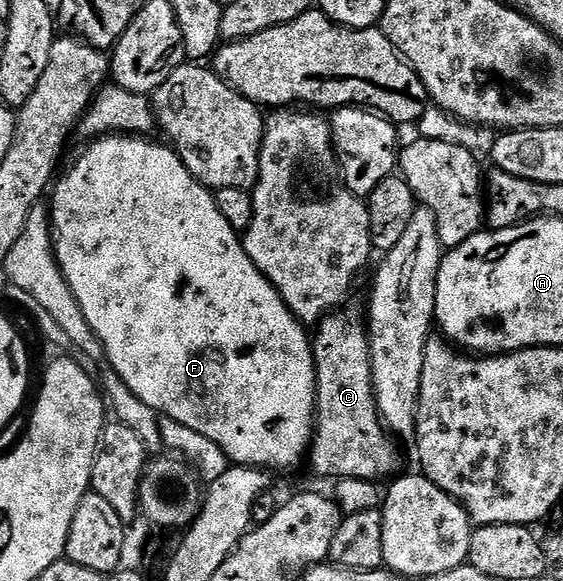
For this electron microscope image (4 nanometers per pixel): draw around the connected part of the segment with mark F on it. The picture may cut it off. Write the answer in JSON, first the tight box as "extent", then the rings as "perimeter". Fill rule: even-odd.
{"extent":[49,135,315,471],"perimeter":[[[108,135],[92,140],[91,145],[79,158],[75,161],[75,166],[67,173],[67,178],[60,183],[59,186],[54,186],[53,192],[49,197],[50,212],[51,212],[51,231],[54,236],[54,250],[57,263],[60,265],[60,270],[64,273],[65,279],[72,288],[73,295],[76,296],[77,303],[80,304],[81,311],[84,312],[85,319],[89,321],[89,325],[93,331],[98,335],[101,343],[104,345],[106,353],[106,362],[112,365],[128,385],[129,390],[141,399],[143,403],[155,409],[159,415],[176,420],[177,423],[186,425],[197,431],[200,435],[205,435],[205,438],[211,439],[227,456],[231,463],[236,465],[246,465],[262,469],[264,471],[272,471],[271,469],[291,469],[299,460],[308,456],[311,439],[315,431],[315,351],[313,348],[312,338],[309,336],[308,330],[305,328],[302,321],[296,319],[293,311],[289,311],[289,307],[285,303],[285,299],[281,299],[281,295],[277,291],[277,287],[273,287],[273,283],[269,283],[269,279],[265,276],[258,267],[253,263],[253,259],[249,259],[249,255],[245,251],[240,234],[236,233],[233,227],[229,227],[229,223],[225,220],[225,215],[221,215],[221,211],[217,211],[217,203],[215,202],[215,194],[208,189],[206,185],[202,185],[200,181],[195,178],[193,174],[185,167],[185,163],[180,159],[178,153],[174,149],[168,147],[166,144],[154,145],[153,142],[147,141],[146,136],[143,135]]]}

